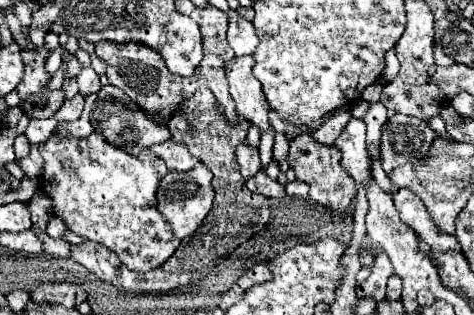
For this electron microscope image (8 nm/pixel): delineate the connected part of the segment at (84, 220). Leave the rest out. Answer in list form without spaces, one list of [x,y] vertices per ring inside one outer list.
[[[98,128],[86,138],[60,136],[56,130],[46,142],[40,144],[40,154],[44,158],[44,178],[40,182],[40,188],[44,188],[44,192],[52,198],[54,214],[62,218],[62,222],[74,234],[108,246],[130,270],[136,272],[154,270],[174,254],[180,240],[174,238],[170,224],[156,210],[156,188],[158,182],[168,174],[162,158],[158,158],[150,150],[144,150],[138,156],[126,154],[124,150],[108,144]]]

